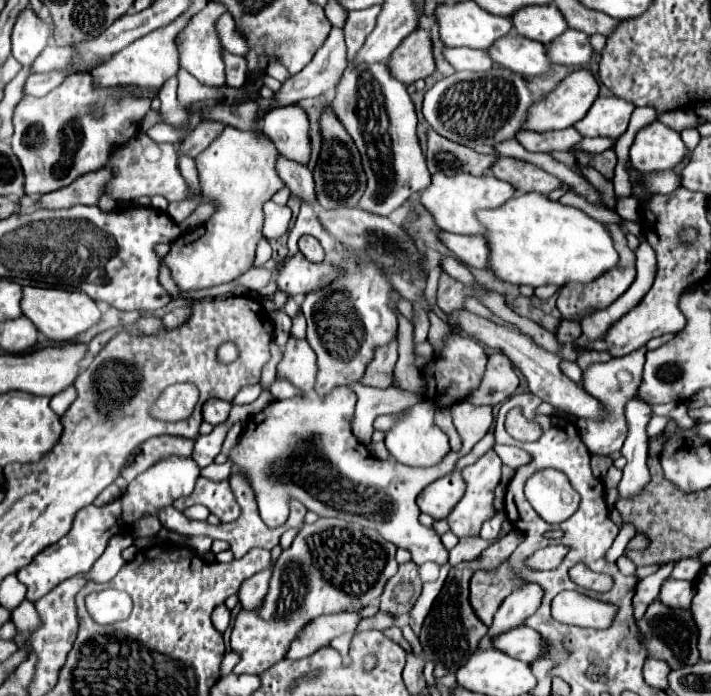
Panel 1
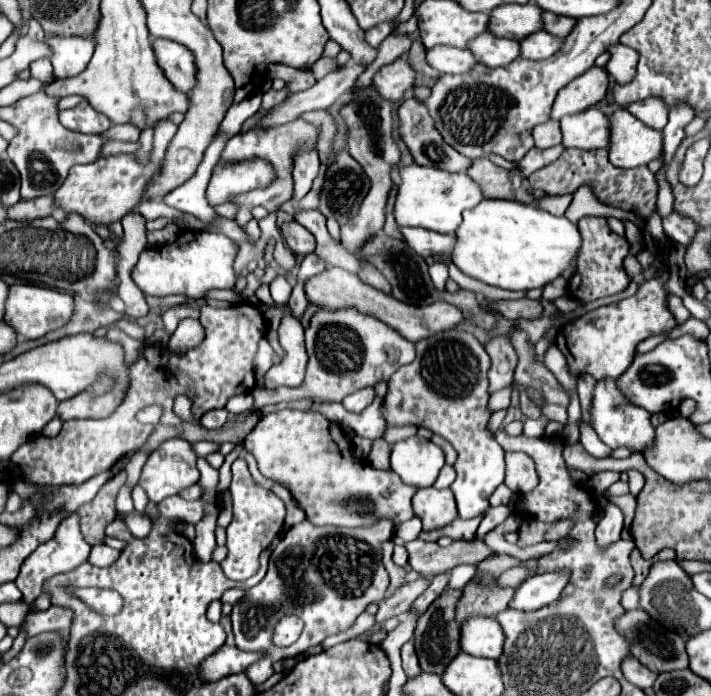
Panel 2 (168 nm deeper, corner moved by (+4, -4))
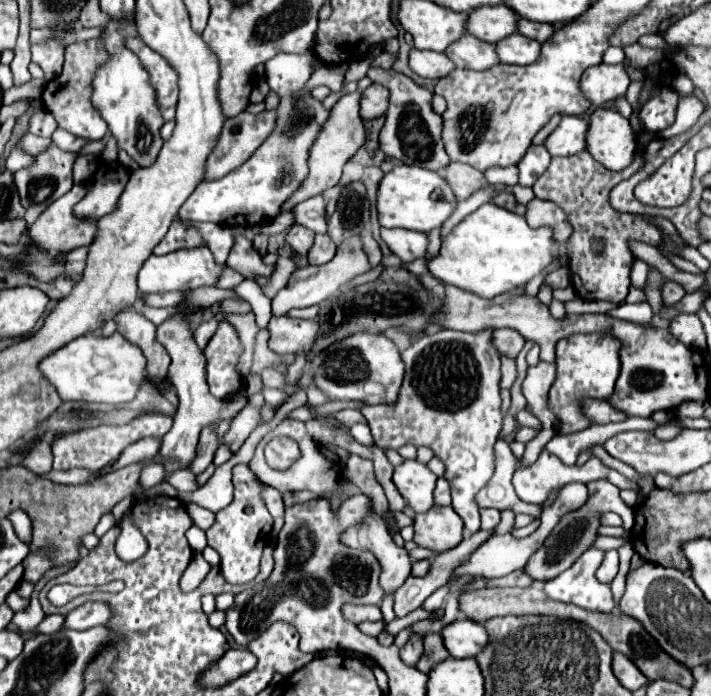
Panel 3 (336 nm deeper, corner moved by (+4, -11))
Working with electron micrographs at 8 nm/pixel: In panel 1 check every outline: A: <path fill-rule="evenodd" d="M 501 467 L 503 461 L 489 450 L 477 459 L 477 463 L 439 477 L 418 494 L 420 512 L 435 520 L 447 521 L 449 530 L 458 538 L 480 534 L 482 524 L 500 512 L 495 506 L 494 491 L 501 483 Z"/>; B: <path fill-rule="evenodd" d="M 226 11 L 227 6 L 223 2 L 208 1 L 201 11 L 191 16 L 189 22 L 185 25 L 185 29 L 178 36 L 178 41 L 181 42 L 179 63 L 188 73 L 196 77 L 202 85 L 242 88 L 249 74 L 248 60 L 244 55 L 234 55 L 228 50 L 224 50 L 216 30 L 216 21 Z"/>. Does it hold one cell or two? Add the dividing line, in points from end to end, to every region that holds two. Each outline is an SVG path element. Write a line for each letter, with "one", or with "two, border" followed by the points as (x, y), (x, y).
A: two, border (461, 471), (461, 476), (466, 485), (465, 490), (445, 519)
B: two, border (223, 49), (222, 59), (225, 70), (225, 85)

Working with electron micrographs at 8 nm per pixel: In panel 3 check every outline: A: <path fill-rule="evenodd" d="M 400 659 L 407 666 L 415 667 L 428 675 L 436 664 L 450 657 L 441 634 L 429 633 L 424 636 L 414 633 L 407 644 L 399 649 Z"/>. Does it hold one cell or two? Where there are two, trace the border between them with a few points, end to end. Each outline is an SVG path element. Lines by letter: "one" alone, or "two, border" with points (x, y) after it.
A: two, border (423, 636), (422, 653), (415, 666)

